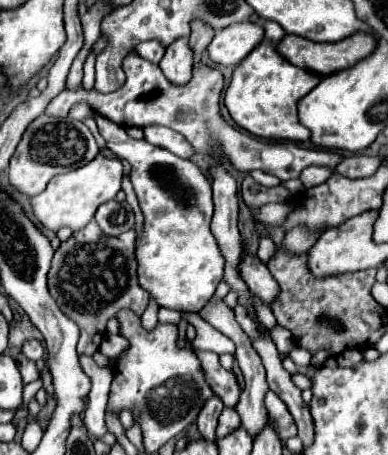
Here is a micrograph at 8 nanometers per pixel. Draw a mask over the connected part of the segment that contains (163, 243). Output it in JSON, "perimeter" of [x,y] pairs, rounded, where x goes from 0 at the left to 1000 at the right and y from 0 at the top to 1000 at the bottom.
{"perimeter":[[[253,251],[247,273],[273,321],[340,365],[335,396],[371,470],[371,505],[351,541],[366,633],[402,655],[407,673],[459,686],[510,686],[552,646],[562,615],[572,615],[572,558],[541,510],[552,466],[541,396],[495,352],[474,352],[500,338],[490,312],[433,281],[376,281],[371,308],[345,308],[314,277]]]}

